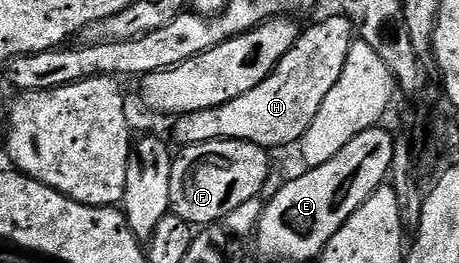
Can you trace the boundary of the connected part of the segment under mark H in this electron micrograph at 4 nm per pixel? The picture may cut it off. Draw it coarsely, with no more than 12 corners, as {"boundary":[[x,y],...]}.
{"boundary":[[352,23],[301,29],[246,96],[179,115],[181,147],[295,147],[338,84]]}

